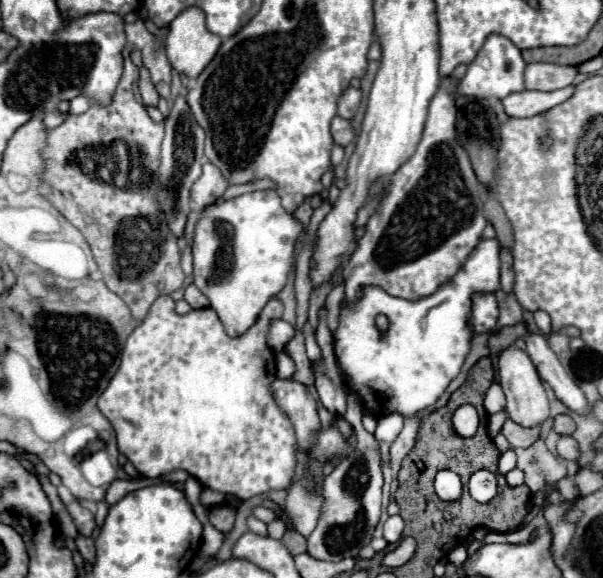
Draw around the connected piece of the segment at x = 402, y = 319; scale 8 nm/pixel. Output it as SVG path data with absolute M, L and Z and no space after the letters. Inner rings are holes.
M480 240L476 250L466 258L464 266L458 270L458 274L440 288L424 298L418 300L404 300L394 298L386 290L378 286L366 286L362 290L362 296L356 302L344 302L340 306L340 320L334 336L334 350L336 350L336 362L340 362L340 372L344 374L344 384L348 386L348 392L356 394L356 398L364 404L366 410L370 410L376 418L382 414L398 412L406 418L414 416L416 412L422 412L436 404L436 400L444 394L448 384L458 376L464 358L470 352L470 340L472 340L472 326L470 326L470 314L472 314L472 294L490 294L500 288L500 242L494 240ZM440 306L440 330L434 324L434 332L426 330L422 326L422 320L426 314ZM378 314L384 314L390 322L390 328L386 334L380 334L374 320Z

